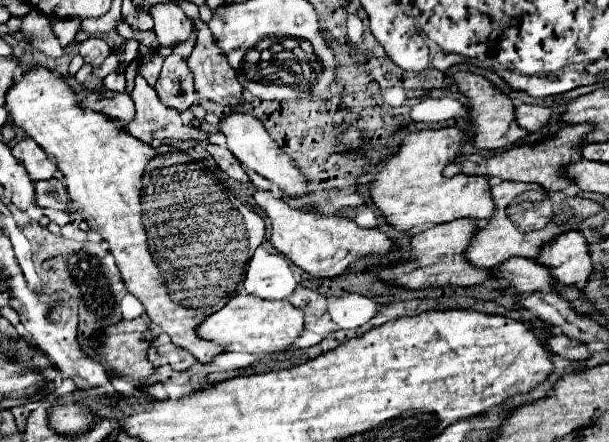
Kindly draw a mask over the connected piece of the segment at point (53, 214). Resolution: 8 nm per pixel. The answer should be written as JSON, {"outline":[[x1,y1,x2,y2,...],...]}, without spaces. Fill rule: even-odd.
{"outline":[[44,210,44,214,50,218,50,222,54,222,58,226,64,226,70,222,70,216,66,210]]}

